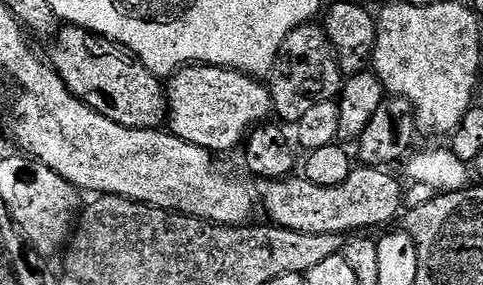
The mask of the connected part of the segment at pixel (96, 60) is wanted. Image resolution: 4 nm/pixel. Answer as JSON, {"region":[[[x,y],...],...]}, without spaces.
{"region":[[[73,26],[59,27],[52,43],[54,45],[50,48],[50,56],[48,55],[50,67],[55,68],[60,74],[71,94],[83,100],[89,108],[104,114],[104,118],[112,118],[112,122],[125,128],[161,129],[167,123],[168,92],[163,81],[154,76],[152,70],[148,70],[148,66],[144,66],[138,57],[130,55],[121,44],[116,44],[113,40],[105,40],[104,37],[89,32],[86,28]]]}

